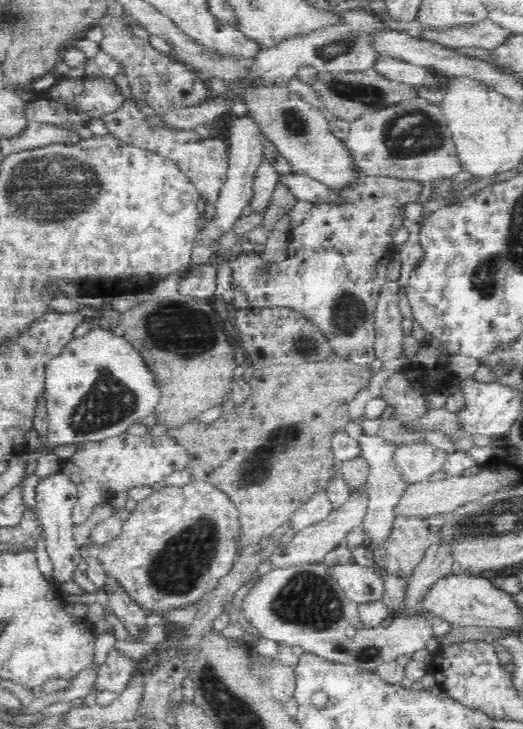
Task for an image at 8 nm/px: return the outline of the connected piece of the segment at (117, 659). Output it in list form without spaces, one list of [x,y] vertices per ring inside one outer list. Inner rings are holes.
[[[112,647],[106,660],[98,667],[94,692],[110,691],[119,695],[128,686],[136,665],[137,663]]]

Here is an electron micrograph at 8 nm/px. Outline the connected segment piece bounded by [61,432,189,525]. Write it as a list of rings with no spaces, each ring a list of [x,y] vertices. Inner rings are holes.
[[[124,432],[104,440],[80,443],[72,456],[61,462],[61,472],[77,487],[78,498],[71,512],[73,524],[88,520],[98,504],[110,502],[118,492],[166,480],[172,472],[186,469],[188,461],[188,451],[167,433],[154,437]]]

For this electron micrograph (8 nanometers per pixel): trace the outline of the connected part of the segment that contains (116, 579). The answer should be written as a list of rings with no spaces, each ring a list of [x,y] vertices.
[[[191,479],[185,486],[166,485],[140,500],[132,512],[126,513],[120,534],[106,544],[95,546],[93,553],[108,580],[118,584],[128,597],[148,615],[178,606],[186,606],[207,596],[239,560],[239,510],[224,491],[214,483]]]

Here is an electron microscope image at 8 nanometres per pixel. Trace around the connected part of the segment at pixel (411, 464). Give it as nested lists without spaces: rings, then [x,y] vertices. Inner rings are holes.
[[[416,438],[412,444],[396,446],[393,467],[402,482],[414,484],[427,481],[434,473],[442,473],[448,452]]]

